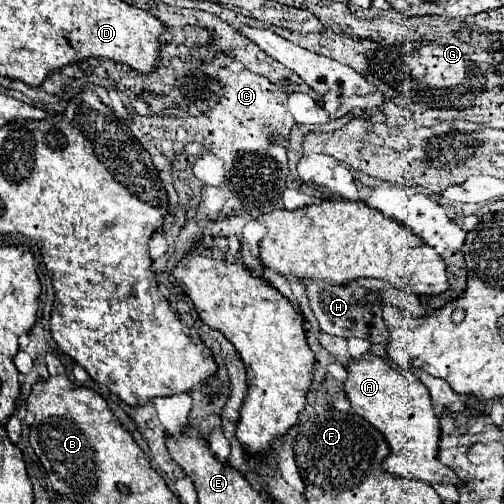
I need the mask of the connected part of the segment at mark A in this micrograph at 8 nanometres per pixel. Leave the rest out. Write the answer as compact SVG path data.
M364 353L360 359L352 359L346 367L348 379L344 381L344 391L352 403L352 409L362 415L368 423L378 427L390 445L390 455L384 461L384 469L412 479L422 479L426 483L448 481L460 485L458 475L436 457L440 441L440 425L434 415L428 389L410 371L392 369L384 359L374 353Z

